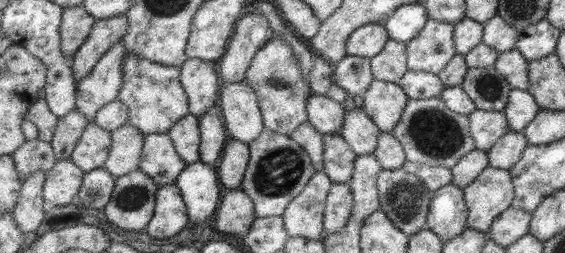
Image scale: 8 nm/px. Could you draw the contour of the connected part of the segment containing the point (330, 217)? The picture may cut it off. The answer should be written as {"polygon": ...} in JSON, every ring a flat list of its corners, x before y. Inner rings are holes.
{"polygon":[[334,182,325,210,326,235,340,232,349,223,350,217,353,215,353,208,353,188,348,182,344,184]]}

